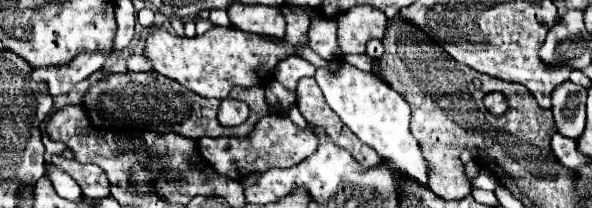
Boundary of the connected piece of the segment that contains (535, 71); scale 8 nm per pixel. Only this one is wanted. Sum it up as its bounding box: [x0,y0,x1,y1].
[451,30,569,110]

